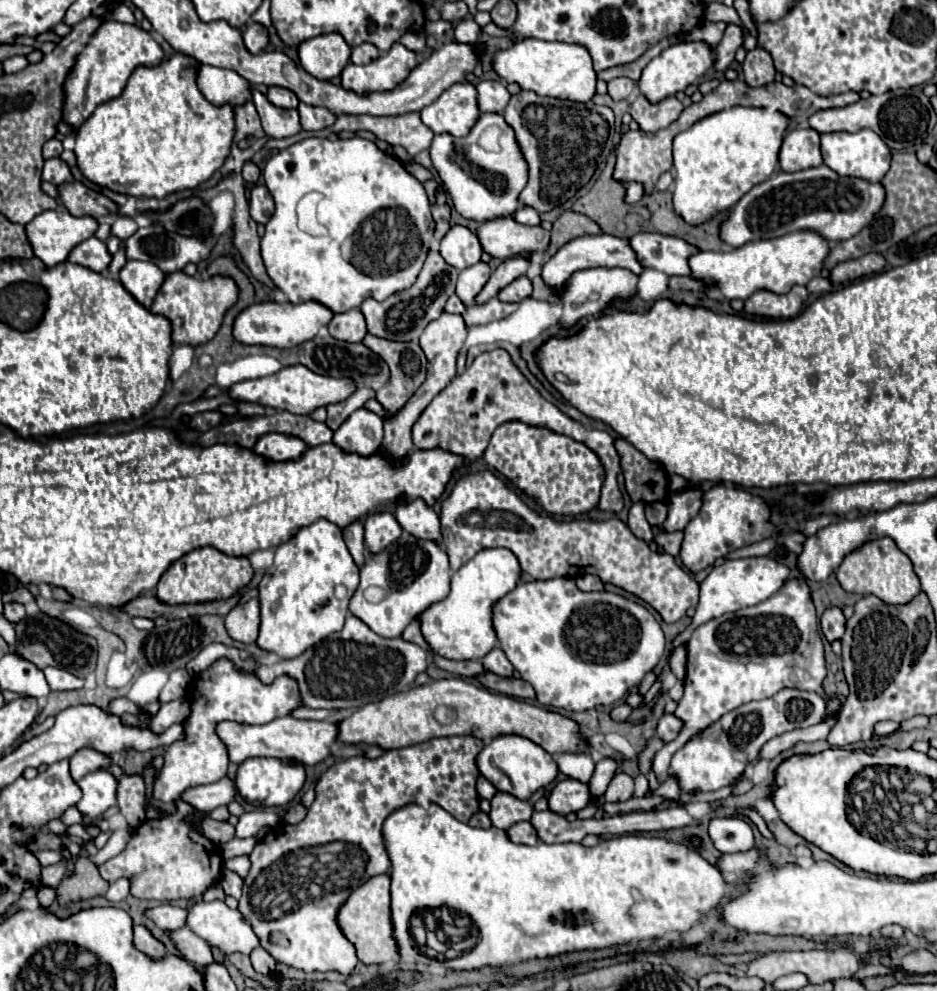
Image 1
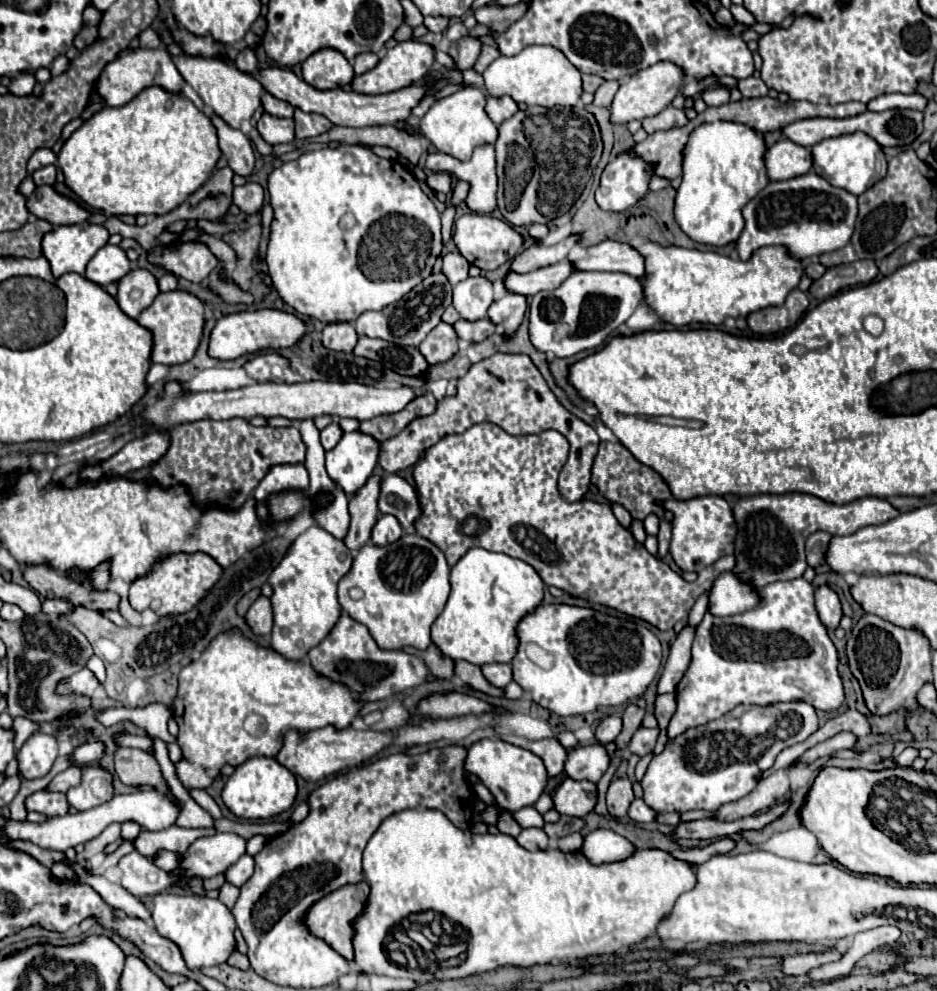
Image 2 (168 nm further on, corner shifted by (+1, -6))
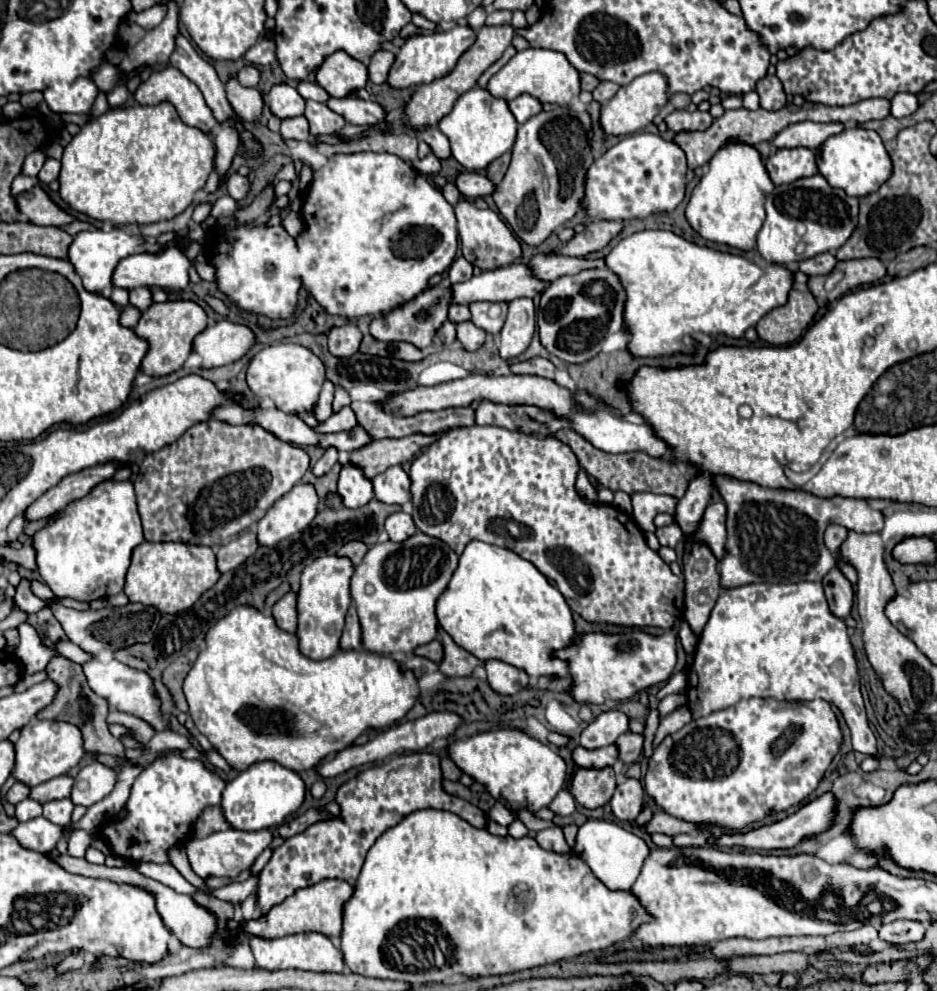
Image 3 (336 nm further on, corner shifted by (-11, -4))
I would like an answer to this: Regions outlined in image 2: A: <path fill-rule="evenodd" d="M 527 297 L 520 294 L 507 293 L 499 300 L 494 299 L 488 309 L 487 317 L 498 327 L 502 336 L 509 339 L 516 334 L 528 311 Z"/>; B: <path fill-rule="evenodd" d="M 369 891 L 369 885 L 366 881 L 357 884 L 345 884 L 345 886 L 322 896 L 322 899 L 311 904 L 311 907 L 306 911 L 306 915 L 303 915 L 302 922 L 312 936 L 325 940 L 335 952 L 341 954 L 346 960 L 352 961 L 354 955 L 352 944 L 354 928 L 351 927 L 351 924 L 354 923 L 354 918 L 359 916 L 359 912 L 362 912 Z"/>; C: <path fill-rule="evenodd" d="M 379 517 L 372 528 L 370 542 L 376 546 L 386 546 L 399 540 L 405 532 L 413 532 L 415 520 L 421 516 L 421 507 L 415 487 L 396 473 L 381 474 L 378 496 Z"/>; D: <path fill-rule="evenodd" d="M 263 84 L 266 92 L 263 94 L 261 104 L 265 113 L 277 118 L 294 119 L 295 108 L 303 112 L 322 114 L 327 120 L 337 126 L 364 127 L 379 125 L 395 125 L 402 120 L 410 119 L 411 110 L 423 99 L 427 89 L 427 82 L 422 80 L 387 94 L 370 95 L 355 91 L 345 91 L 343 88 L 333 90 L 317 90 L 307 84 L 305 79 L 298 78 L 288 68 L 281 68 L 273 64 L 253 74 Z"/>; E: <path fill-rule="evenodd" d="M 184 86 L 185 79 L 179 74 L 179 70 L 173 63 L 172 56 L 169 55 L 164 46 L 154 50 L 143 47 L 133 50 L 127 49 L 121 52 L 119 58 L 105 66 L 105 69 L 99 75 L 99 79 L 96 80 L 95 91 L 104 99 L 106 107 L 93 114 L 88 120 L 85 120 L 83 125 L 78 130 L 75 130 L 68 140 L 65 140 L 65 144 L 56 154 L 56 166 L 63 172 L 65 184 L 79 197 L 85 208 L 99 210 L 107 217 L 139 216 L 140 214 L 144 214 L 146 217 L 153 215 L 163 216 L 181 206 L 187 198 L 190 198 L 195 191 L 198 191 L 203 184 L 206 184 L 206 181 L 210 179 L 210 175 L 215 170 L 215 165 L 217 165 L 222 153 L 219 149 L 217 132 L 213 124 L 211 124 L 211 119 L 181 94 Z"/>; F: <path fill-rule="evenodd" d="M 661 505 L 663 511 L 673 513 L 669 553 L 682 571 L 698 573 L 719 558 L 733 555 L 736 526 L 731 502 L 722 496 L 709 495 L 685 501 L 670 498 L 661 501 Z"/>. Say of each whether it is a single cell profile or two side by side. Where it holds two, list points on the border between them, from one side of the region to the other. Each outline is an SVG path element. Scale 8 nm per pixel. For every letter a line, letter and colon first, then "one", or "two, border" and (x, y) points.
A: one
B: one
C: two, border (380, 514), (389, 513), (392, 515), (405, 531)
D: two, border (266, 91), (284, 99), (295, 107)
E: two, border (180, 94), (168, 91), (159, 85), (152, 85), (145, 87), (123, 105), (106, 106)
F: one

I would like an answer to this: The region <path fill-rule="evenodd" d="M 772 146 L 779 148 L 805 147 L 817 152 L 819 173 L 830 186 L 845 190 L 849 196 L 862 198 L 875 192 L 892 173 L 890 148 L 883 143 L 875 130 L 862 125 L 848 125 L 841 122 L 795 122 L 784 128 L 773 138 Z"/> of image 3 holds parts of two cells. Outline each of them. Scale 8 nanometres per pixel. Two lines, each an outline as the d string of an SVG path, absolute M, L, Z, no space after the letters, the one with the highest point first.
M795 122L773 138L772 146L774 149L805 147L817 152L827 138L843 132L845 127L841 122Z
M848 125L843 132L827 138L818 148L817 166L819 173L826 178L830 186L845 190L849 196L859 199L879 189L892 173L888 144L883 143L875 130L862 125Z

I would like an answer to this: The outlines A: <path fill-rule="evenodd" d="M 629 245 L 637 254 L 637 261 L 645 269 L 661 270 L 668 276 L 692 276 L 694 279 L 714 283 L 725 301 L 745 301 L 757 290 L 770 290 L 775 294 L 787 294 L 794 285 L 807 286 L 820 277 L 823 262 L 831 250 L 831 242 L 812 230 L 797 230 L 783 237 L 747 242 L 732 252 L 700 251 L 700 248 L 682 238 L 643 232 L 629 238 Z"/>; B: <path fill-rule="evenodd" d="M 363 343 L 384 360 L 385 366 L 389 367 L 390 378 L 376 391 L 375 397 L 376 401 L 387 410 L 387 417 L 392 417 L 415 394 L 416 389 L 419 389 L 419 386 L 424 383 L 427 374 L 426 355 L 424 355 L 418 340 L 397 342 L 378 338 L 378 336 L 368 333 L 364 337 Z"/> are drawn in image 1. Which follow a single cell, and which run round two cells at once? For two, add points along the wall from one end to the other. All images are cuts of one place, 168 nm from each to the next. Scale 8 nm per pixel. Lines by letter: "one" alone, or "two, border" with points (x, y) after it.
A: two, border (701, 251), (695, 253), (688, 260), (690, 274)
B: one

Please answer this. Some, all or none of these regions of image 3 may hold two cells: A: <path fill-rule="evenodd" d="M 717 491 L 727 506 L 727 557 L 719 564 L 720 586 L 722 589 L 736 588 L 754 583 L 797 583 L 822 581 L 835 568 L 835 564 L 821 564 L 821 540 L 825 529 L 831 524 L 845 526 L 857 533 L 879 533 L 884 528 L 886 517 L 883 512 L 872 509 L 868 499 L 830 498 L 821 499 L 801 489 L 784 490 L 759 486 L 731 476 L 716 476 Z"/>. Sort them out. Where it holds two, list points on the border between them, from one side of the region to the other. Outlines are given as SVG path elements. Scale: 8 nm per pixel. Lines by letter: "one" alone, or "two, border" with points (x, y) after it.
A: one

